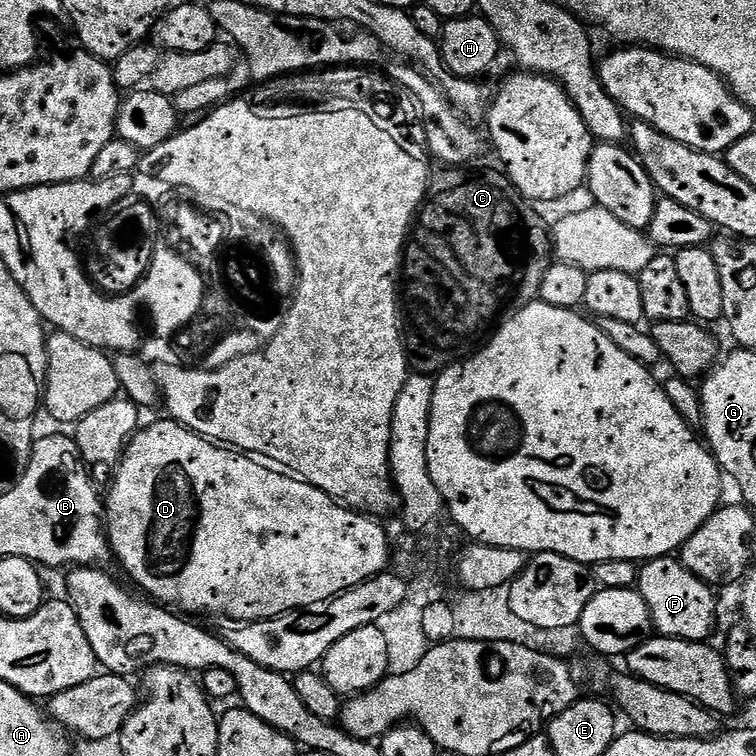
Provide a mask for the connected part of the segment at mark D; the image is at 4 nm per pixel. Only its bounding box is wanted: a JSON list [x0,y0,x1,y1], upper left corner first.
[106,418,389,622]

